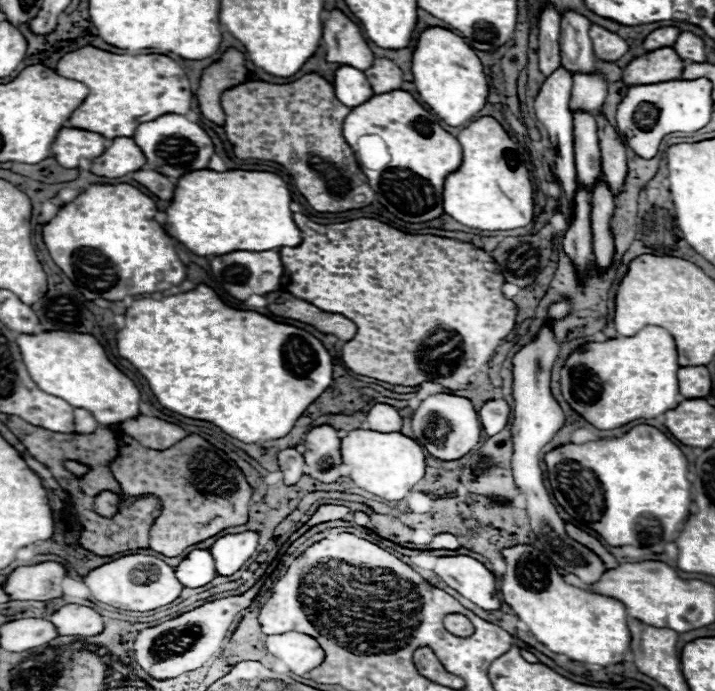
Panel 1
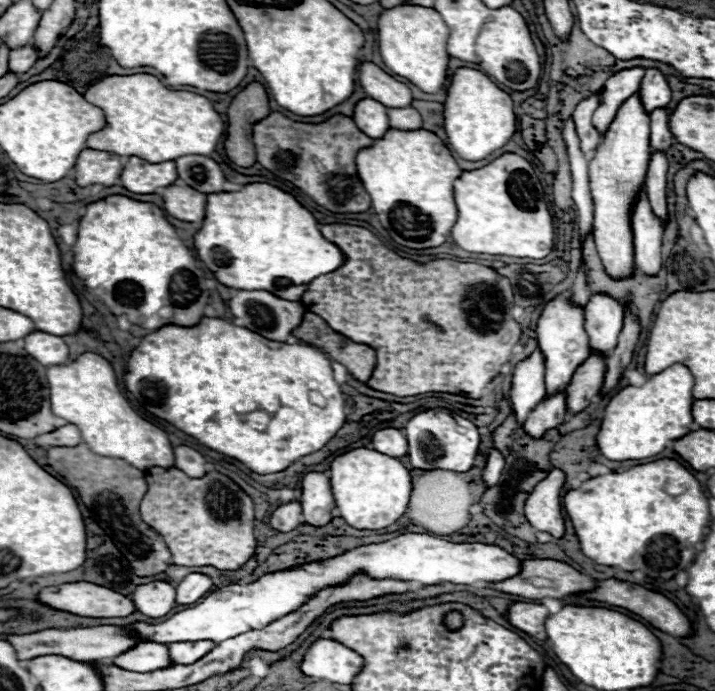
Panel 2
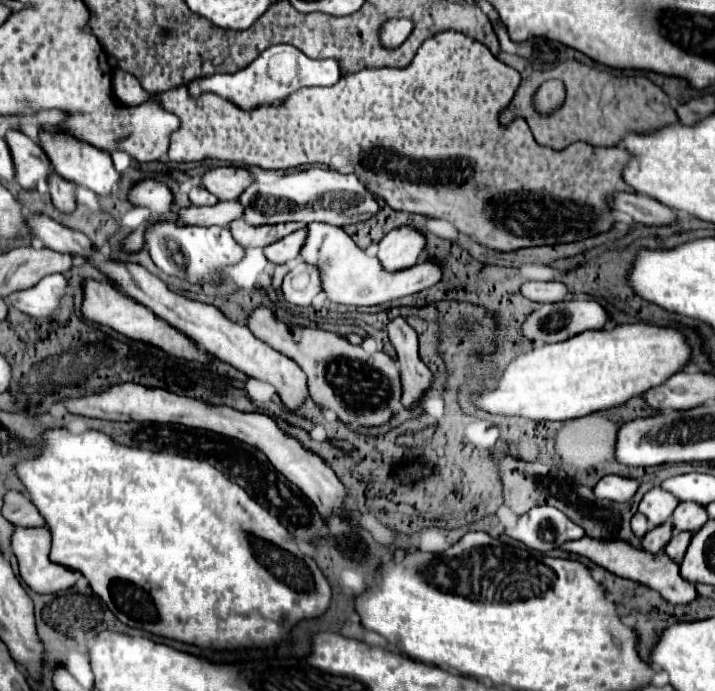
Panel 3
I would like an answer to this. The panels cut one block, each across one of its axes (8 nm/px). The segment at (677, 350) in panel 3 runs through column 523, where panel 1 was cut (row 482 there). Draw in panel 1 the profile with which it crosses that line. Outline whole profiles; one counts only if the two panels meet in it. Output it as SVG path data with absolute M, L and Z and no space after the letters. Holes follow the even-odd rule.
M362 428L350 430L342 438L342 460L350 466L350 478L356 486L384 500L402 500L412 490L412 486L422 480L426 470L424 448L400 432L384 434Z

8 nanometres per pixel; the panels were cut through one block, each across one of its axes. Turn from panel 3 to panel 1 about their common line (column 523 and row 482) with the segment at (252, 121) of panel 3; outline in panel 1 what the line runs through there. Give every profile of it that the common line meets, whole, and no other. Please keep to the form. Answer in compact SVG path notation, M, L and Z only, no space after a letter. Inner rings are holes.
M190 434L166 450L144 448L140 442L132 440L120 446L118 458L114 458L108 468L124 492L160 498L162 514L150 528L150 548L168 558L182 554L184 548L228 526L238 526L248 520L252 488L242 470L222 450L198 434Z

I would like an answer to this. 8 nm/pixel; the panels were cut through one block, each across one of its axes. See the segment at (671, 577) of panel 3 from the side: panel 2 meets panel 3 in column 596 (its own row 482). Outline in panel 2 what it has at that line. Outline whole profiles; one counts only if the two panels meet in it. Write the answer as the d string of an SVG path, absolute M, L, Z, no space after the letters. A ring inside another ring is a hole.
M554 468L538 486L534 486L530 498L526 500L524 514L534 530L548 532L554 538L564 534L564 518L562 518L562 502L560 490L564 486L566 474Z

